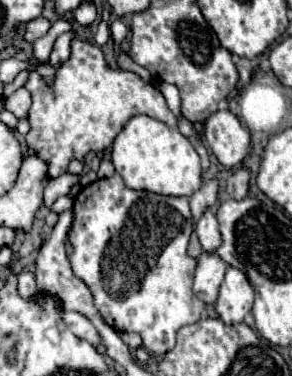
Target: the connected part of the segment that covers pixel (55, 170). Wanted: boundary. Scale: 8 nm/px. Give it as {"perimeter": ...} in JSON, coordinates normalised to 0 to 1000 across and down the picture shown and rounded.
{"perimeter":[[[247,104],[240,152],[192,178],[185,215],[164,221],[130,189],[103,189],[89,237],[110,247],[110,285],[96,295],[103,348],[89,380],[123,396],[123,412],[164,439],[171,471],[205,471],[233,455],[247,423],[288,428],[322,402],[356,402],[384,386],[418,332],[459,306],[514,306],[603,338],[610,322],[575,290],[562,253],[514,221],[493,221],[452,189],[377,178],[336,120]]]}

